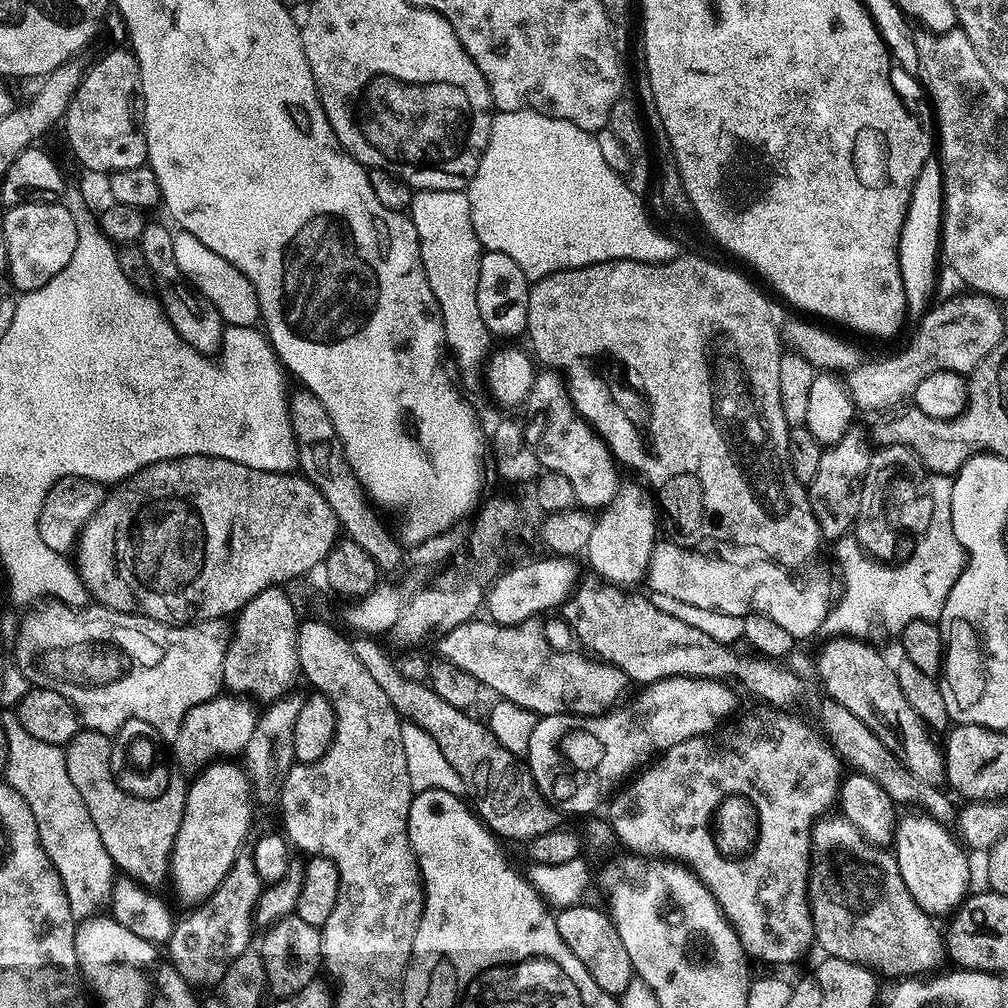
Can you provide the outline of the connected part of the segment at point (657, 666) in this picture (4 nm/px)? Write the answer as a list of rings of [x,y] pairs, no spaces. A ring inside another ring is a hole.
[[[595,574],[581,575],[574,591],[564,601],[562,612],[564,620],[572,627],[572,632],[589,648],[587,651],[593,657],[599,658],[605,664],[624,672],[629,681],[647,686],[659,680],[688,677],[690,679],[727,682],[729,685],[741,688],[748,696],[769,704],[769,709],[786,710],[804,692],[804,684],[788,668],[783,668],[783,663],[772,658],[765,658],[759,654],[739,656],[735,647],[718,642],[710,638],[710,634],[702,634],[702,630],[694,630],[694,626],[686,626],[674,614],[666,614],[666,610],[658,610],[651,599],[645,596],[626,596],[619,587],[611,586],[608,581],[601,580]]]

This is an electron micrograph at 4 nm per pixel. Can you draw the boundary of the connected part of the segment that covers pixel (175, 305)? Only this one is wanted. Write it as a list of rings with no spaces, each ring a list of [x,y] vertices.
[[[145,223],[138,246],[146,258],[146,266],[150,266],[156,283],[155,295],[170,323],[180,331],[181,338],[190,346],[205,354],[215,353],[219,349],[220,339],[224,336],[225,322],[218,314],[214,302],[196,291],[192,283],[184,277],[182,270],[178,270],[178,262],[174,262],[173,229],[168,229],[164,224]]]

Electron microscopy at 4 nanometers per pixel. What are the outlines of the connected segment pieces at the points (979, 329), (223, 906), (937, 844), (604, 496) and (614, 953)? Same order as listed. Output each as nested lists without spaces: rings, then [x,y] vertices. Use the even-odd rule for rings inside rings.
[[[967,294],[968,296],[952,296],[940,305],[929,307],[915,325],[916,333],[908,344],[908,349],[901,356],[892,356],[889,360],[880,360],[877,364],[865,363],[862,368],[847,373],[846,383],[857,409],[892,408],[895,409],[899,400],[906,401],[913,395],[915,387],[924,378],[939,371],[971,374],[976,367],[986,358],[986,354],[993,352],[999,344],[1005,343],[1004,316],[1000,313],[1001,305],[993,297],[983,294]]]
[[[242,850],[234,858],[226,878],[185,920],[177,919],[173,932],[166,945],[167,959],[182,974],[182,978],[193,986],[199,984],[219,985],[223,980],[230,962],[238,954],[249,951],[254,933],[252,912],[260,903],[262,882],[258,870],[254,870],[251,851]]]
[[[920,810],[913,812],[916,812],[913,816],[901,815],[897,819],[894,855],[902,882],[906,882],[906,890],[910,890],[914,902],[918,902],[923,912],[940,918],[943,912],[948,914],[959,908],[969,895],[968,879],[972,876],[972,868],[968,865],[969,853],[961,847],[953,833],[952,837],[940,825],[937,817]]]
[[[537,371],[527,403],[544,412],[544,429],[540,432],[540,441],[534,444],[541,469],[563,474],[570,481],[570,486],[574,486],[576,502],[581,509],[603,510],[609,507],[622,487],[620,476],[616,473],[617,461],[609,445],[577,412],[568,397],[565,381],[555,371]]]
[[[588,903],[571,904],[555,913],[558,934],[562,942],[570,946],[570,954],[574,954],[574,958],[578,958],[578,962],[590,970],[590,978],[598,982],[601,993],[619,998],[634,979],[630,954],[626,954],[626,946],[618,935],[611,915],[603,907],[595,908]]]

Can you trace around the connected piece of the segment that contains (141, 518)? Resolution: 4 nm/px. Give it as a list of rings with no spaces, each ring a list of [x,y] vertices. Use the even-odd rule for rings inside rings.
[[[187,456],[182,460],[167,460],[151,464],[148,468],[135,472],[127,480],[117,483],[105,495],[103,503],[80,532],[78,551],[75,553],[74,560],[78,565],[82,582],[87,586],[91,597],[103,607],[113,608],[119,612],[135,612],[141,616],[154,618],[160,624],[179,626],[195,624],[201,620],[231,617],[262,590],[287,585],[287,580],[296,580],[299,576],[306,575],[311,568],[319,569],[337,547],[336,535],[341,535],[341,532],[340,520],[334,514],[330,502],[303,474],[254,470],[250,466],[242,466],[236,462],[212,456]]]

